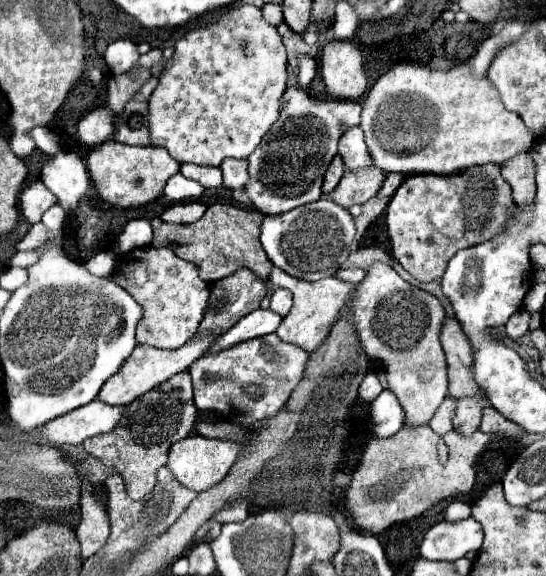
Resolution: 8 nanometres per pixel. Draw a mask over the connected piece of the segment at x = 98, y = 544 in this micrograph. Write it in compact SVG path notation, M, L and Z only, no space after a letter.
M84 480L82 498L80 498L82 522L76 528L76 536L78 536L80 546L82 546L82 560L96 554L106 544L108 534L110 534L108 514L90 490L92 490L92 484L88 480Z

